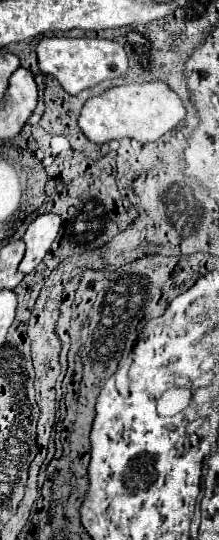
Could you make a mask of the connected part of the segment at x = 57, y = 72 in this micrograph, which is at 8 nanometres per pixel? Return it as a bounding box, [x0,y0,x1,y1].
[38,37,128,95]

